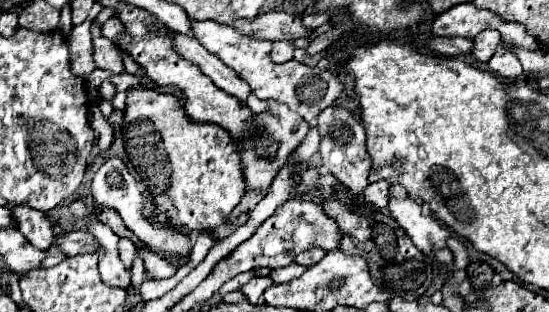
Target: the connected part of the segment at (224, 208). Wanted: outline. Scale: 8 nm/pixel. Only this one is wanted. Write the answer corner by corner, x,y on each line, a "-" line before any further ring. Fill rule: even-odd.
137,87
127,91
127,109
125,109
125,121
123,121
123,137
125,137
125,151
129,155
129,161
133,163
135,171
139,173
141,181
147,185
147,191
153,199
153,213
149,219
159,225
177,227
179,231
185,227
187,233
191,231
207,231
215,237
215,241
221,241
229,237
237,227
245,225
249,219
249,213
241,213
235,221
229,221
229,213
239,205
243,199
247,185
243,175
243,163
237,151
235,139
221,127
211,123
191,123
185,115
183,105
175,95
159,93
153,89

